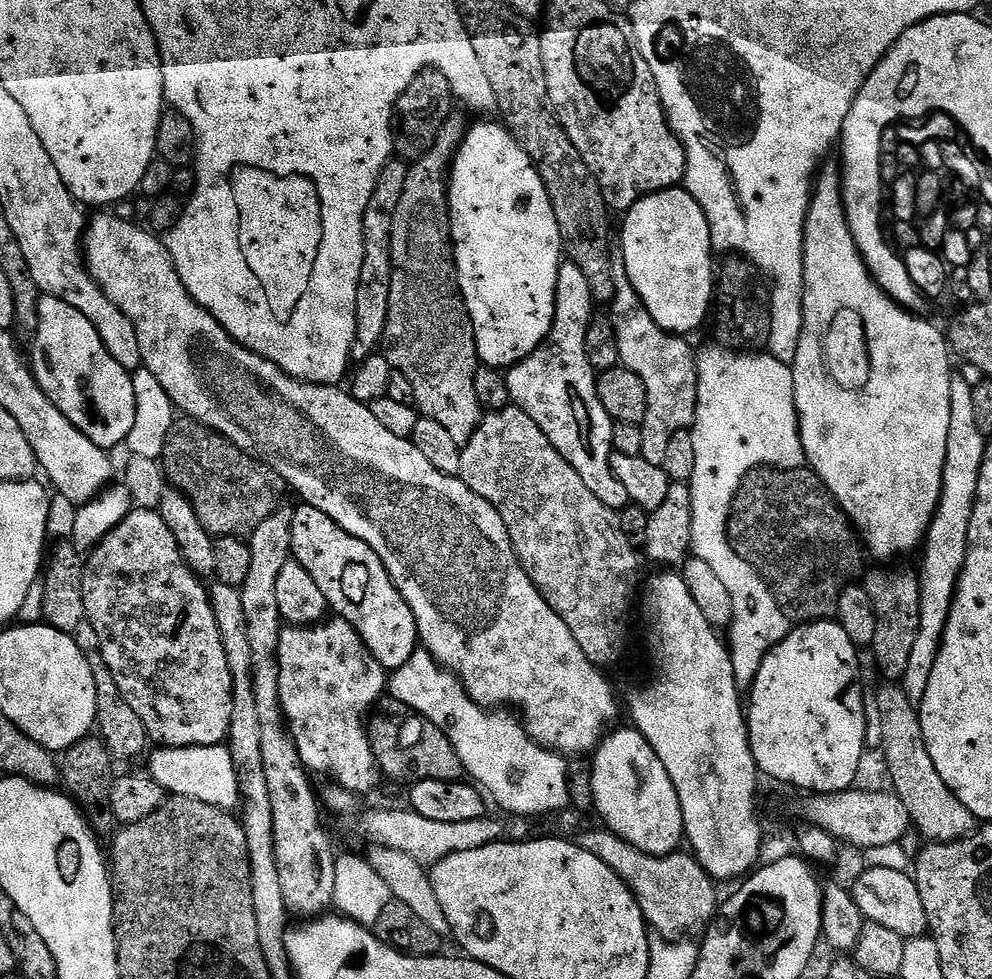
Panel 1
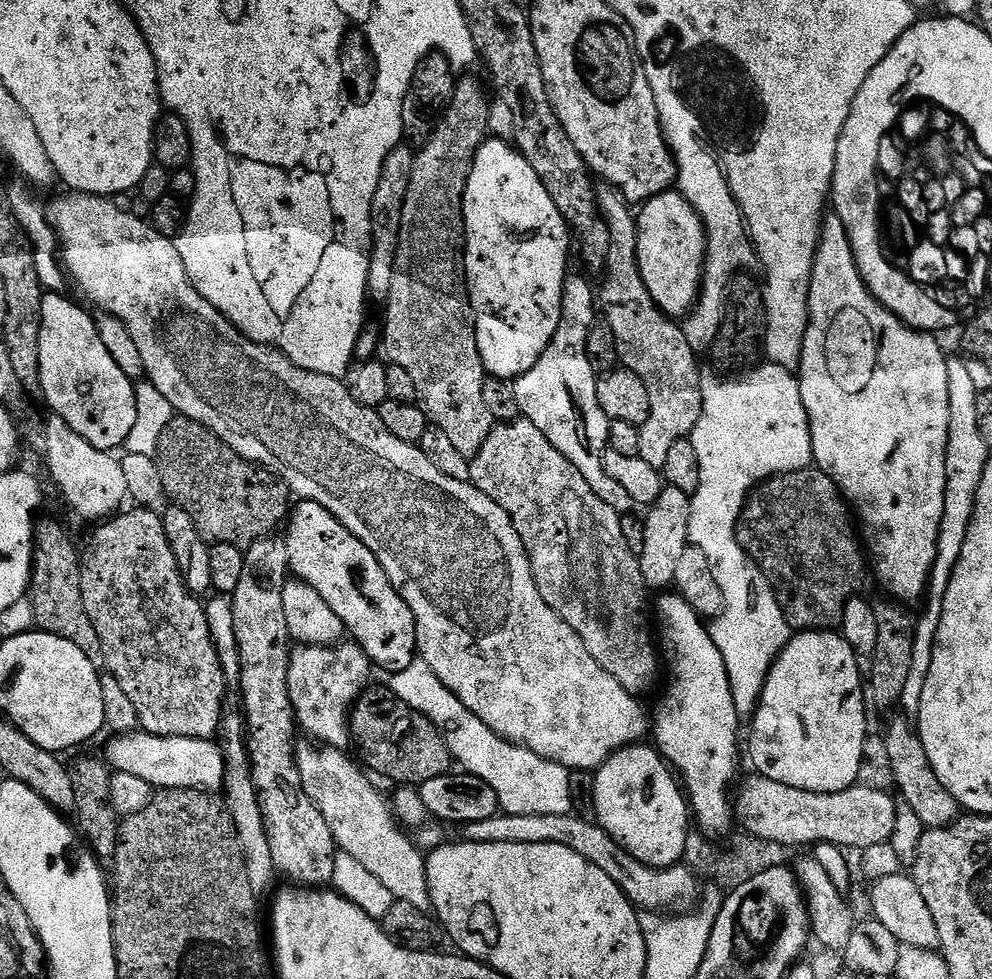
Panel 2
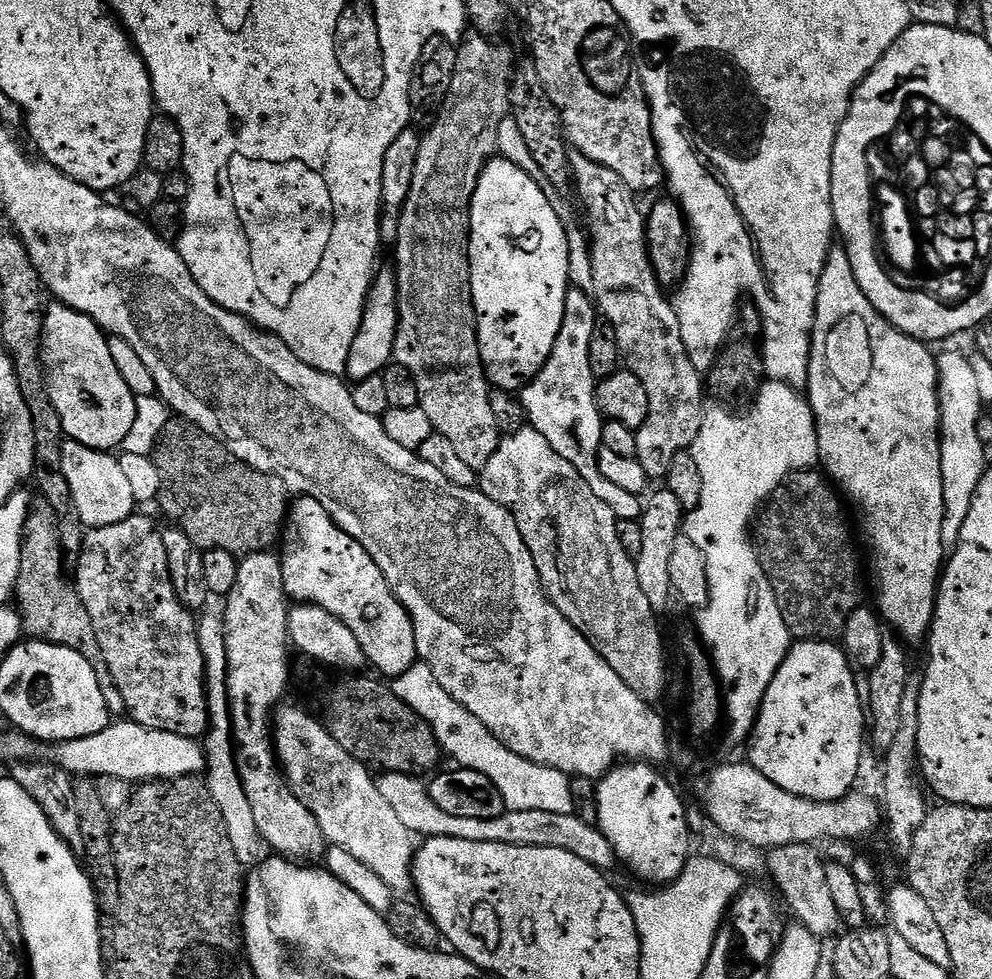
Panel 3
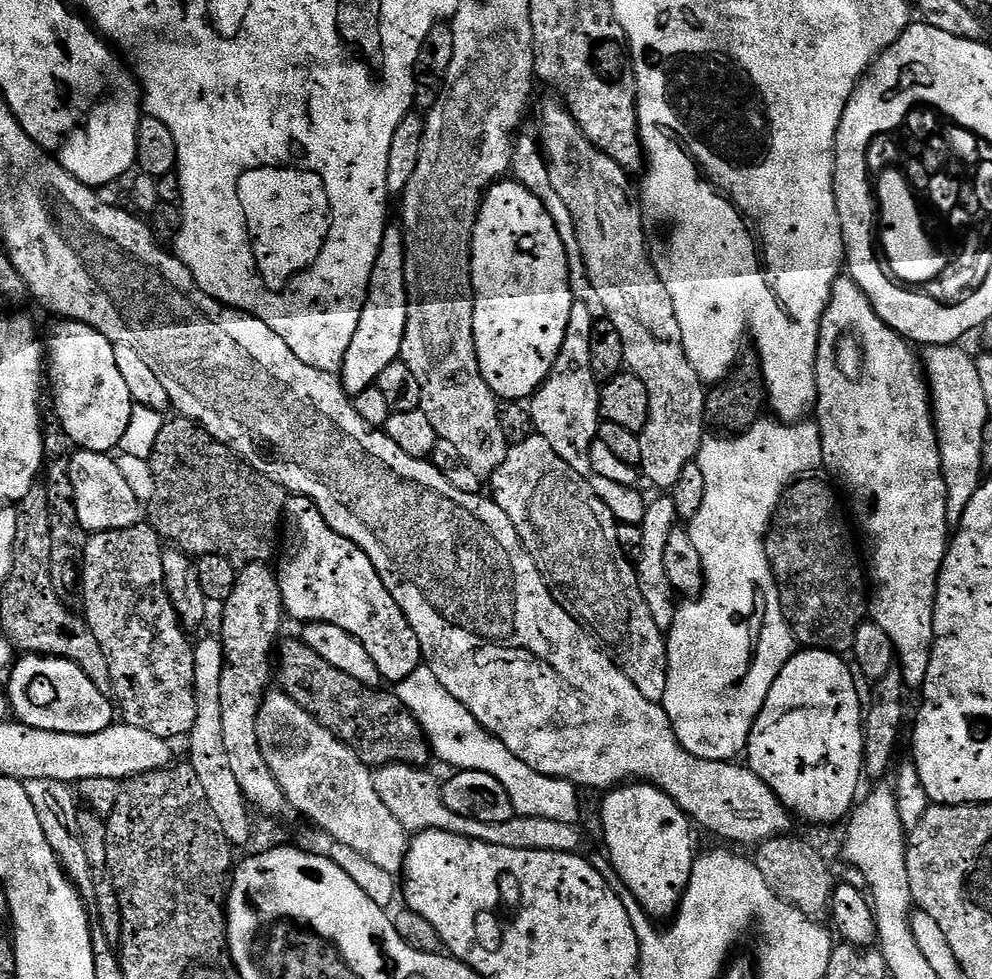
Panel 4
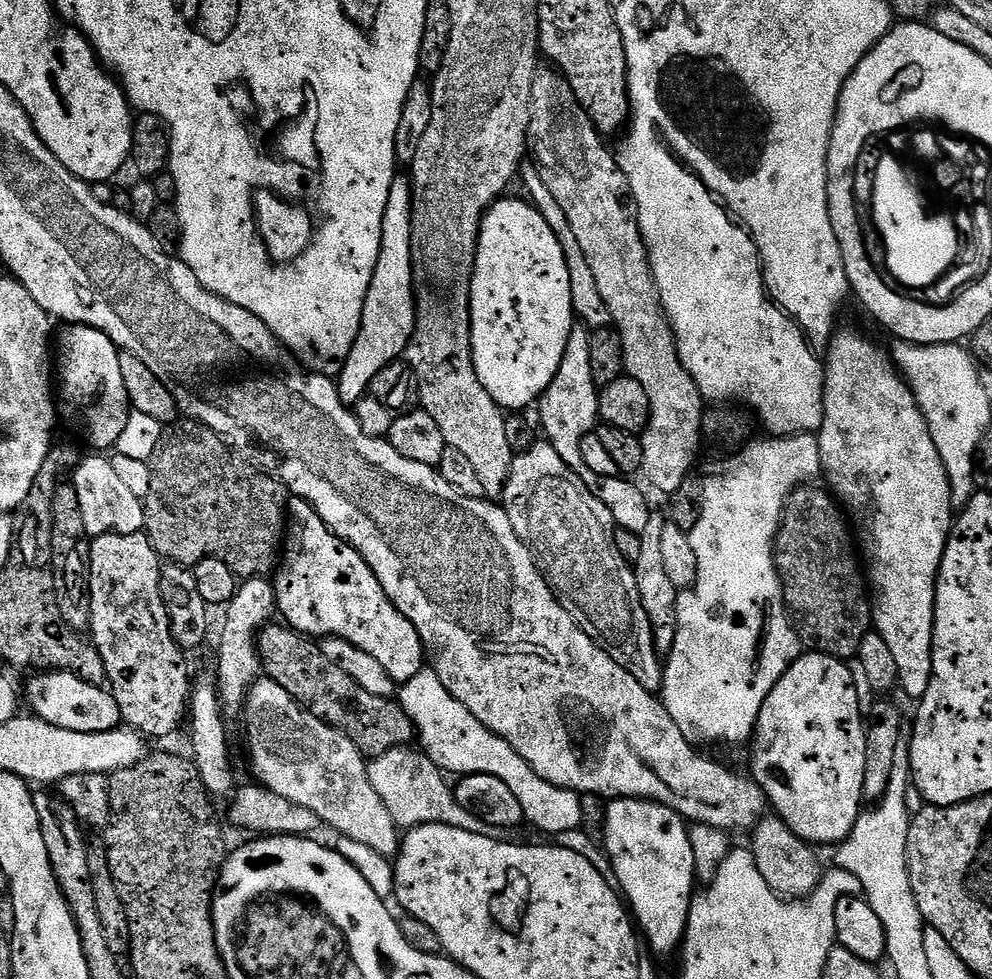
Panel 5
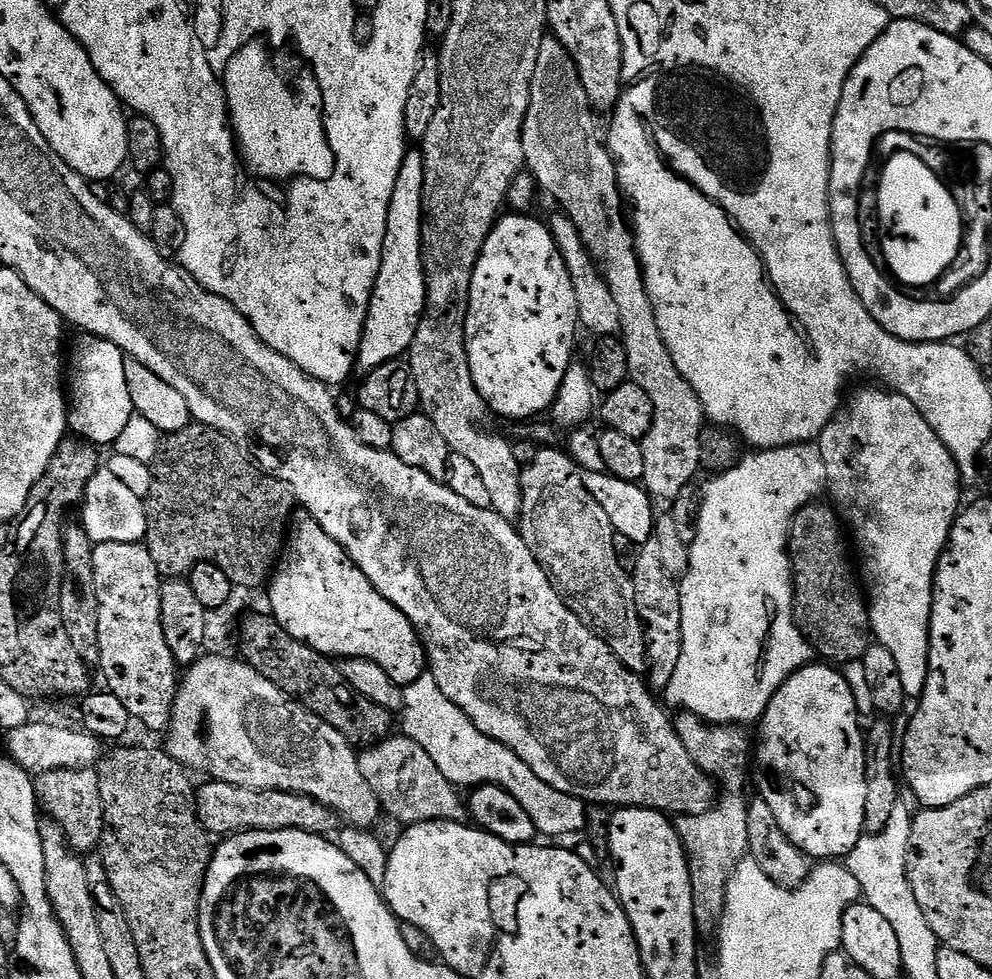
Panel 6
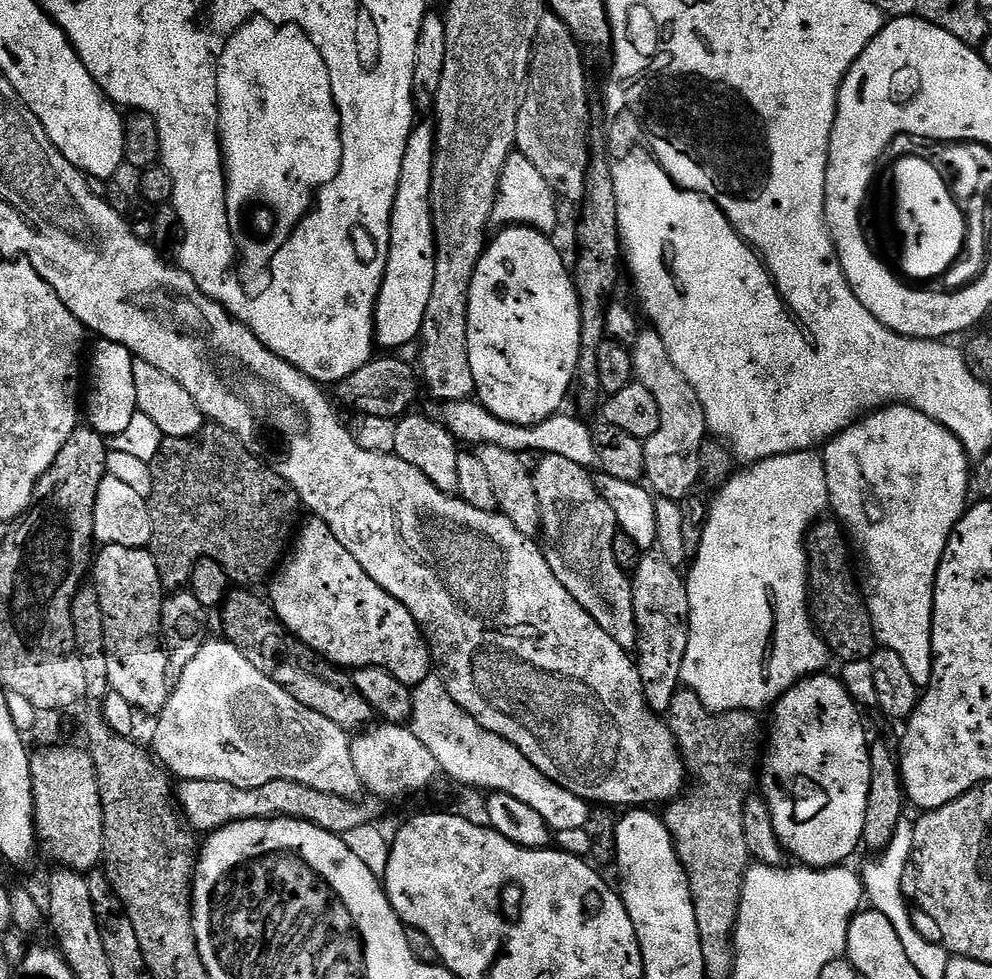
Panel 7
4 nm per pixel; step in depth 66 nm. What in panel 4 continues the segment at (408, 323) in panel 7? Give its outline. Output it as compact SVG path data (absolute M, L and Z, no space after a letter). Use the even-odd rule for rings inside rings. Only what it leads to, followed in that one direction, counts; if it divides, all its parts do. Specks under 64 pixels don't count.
M389 227L384 233L382 246L378 250L378 258L370 278L362 318L358 322L358 330L354 330L350 350L346 350L344 364L338 373L340 383L352 398L362 394L362 390L373 387L382 370L386 370L386 366L400 359L402 338L406 334L408 325L408 291L406 290L404 233L399 227L396 228Z

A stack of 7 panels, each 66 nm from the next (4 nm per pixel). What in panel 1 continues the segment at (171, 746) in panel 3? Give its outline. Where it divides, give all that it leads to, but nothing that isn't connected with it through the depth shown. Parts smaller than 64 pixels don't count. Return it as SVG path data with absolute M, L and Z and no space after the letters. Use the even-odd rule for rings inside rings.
M219 744L193 748L160 746L155 751L147 757L149 760L146 772L154 782L158 782L158 786L164 788L165 793L194 798L198 802L206 802L210 806L218 806L225 810L236 810L241 807L242 797L238 774L234 766L234 758L227 747Z

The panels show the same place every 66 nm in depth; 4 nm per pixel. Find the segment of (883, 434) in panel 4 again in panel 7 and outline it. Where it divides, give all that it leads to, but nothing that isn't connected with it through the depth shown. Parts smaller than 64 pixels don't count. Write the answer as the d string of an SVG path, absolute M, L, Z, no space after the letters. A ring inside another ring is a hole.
M889 404L878 408L874 412L856 421L846 431L833 436L827 444L823 445L822 455L824 457L824 469L826 470L826 482L828 483L828 502L835 519L842 525L851 547L860 555L860 560L864 563L864 576L862 572L862 595L865 604L868 605L868 613L872 619L872 625L876 631L876 639L879 647L894 650L898 658L902 658L903 665L906 666L907 673L916 683L917 689L923 690L928 687L932 677L932 611L934 610L934 586L936 585L936 575L938 566L942 562L942 554L946 550L946 542L950 534L956 529L956 523L964 517L966 509L969 507L968 492L970 496L970 461L968 455L964 453L964 447L946 426L926 418L913 408L907 408L904 404Z

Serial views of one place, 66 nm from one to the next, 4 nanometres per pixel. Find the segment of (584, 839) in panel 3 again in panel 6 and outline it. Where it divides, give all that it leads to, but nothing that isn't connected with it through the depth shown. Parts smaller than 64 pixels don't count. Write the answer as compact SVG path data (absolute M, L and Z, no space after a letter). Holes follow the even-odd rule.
M393 734L387 740L365 747L359 758L362 778L366 778L370 790L379 798L381 809L387 815L389 812L400 826L425 824L431 820L464 822L469 819L465 801L456 793L459 792L457 785L442 778L442 770L434 766L434 758L409 736Z

